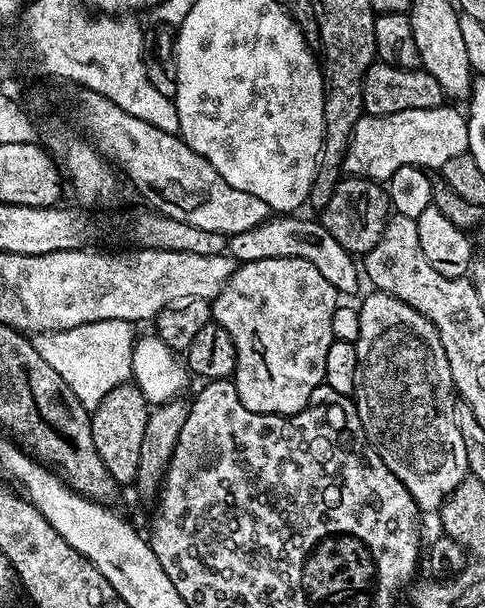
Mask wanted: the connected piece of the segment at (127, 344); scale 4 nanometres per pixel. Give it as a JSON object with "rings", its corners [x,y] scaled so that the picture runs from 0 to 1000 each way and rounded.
{"rings":[[[223,525],[173,531],[165,538],[126,541],[113,548],[82,548],[68,556],[82,590],[148,637],[148,650],[181,674],[214,663],[214,650],[239,637],[262,632],[272,620],[272,577],[280,559],[278,536],[264,528]]]}

